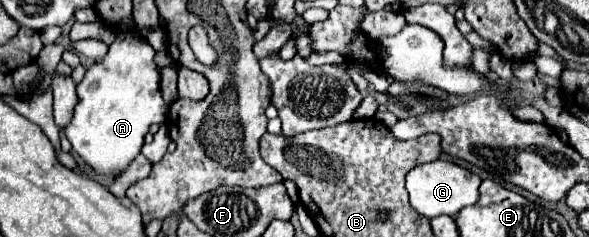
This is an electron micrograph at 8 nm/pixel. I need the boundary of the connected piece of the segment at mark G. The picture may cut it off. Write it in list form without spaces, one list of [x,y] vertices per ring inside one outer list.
[[[434,160],[428,164],[420,164],[406,174],[406,190],[410,194],[410,204],[418,214],[426,218],[436,218],[442,214],[456,216],[462,208],[476,204],[480,196],[478,192],[480,182],[482,180],[476,174],[448,160]]]

